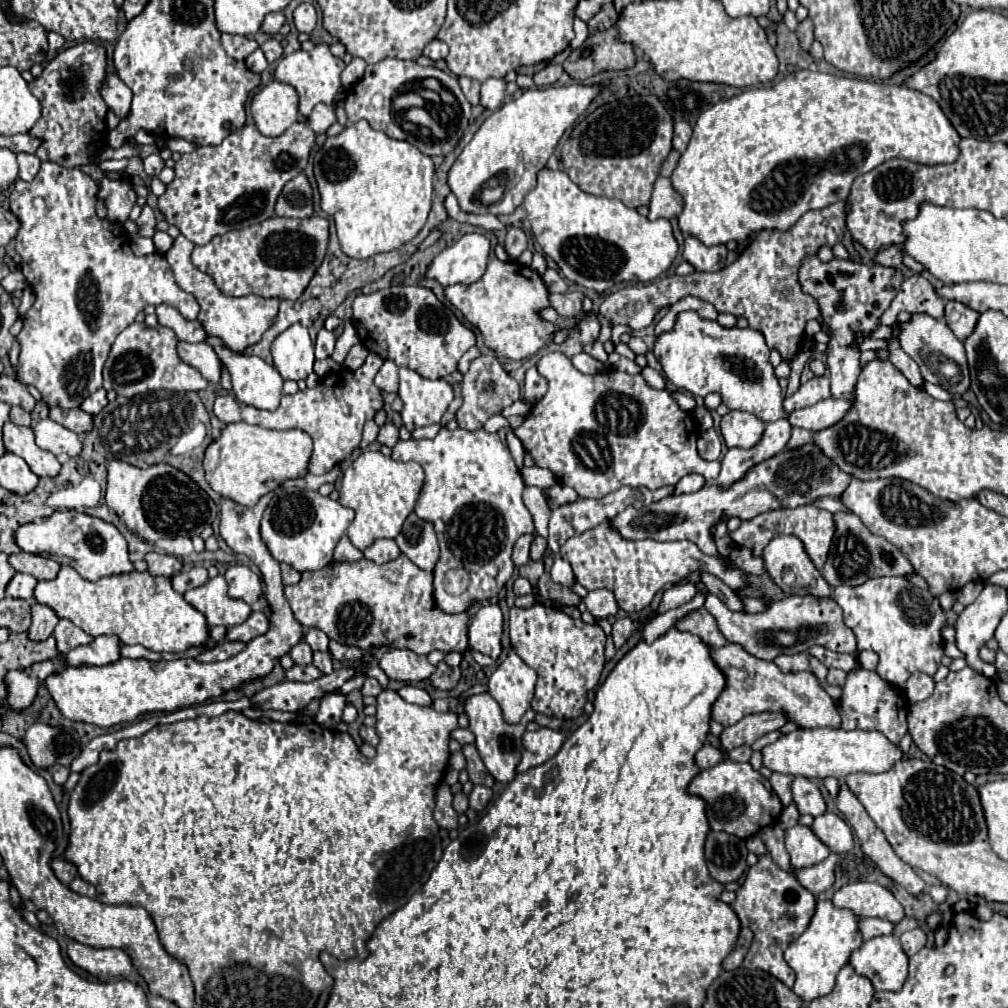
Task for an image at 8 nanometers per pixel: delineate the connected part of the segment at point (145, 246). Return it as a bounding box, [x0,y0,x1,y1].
[132,236,156,256]

